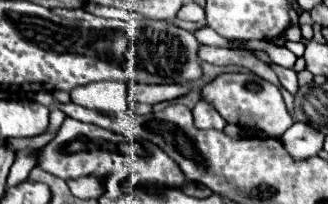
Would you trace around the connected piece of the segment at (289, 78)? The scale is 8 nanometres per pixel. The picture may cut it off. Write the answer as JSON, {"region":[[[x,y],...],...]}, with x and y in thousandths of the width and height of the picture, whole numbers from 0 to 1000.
{"region":[[[823,314],[823,324],[829,324],[829,343],[841,353],[841,373],[854,382],[860,422],[866,422],[872,441],[884,441],[890,461],[902,461],[902,441],[909,441],[902,353],[896,353],[896,343],[878,343],[878,333],[860,333],[860,324],[841,324],[841,314]]]}

